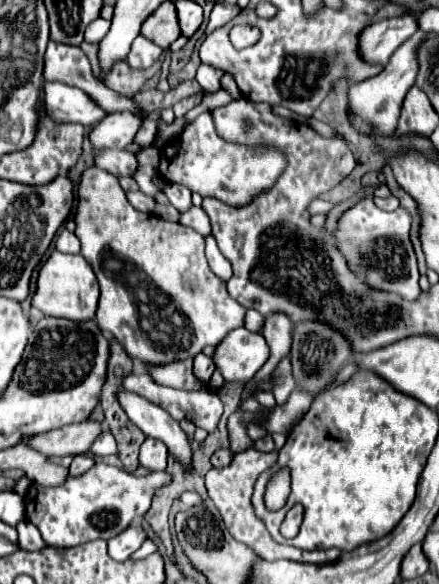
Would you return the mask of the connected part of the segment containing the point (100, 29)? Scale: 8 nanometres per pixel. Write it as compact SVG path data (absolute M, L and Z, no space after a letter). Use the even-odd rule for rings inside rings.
M98 17L96 21L92 21L92 23L88 25L88 29L86 29L86 41L90 41L90 43L100 43L100 41L106 37L108 31L110 31L110 21Z

